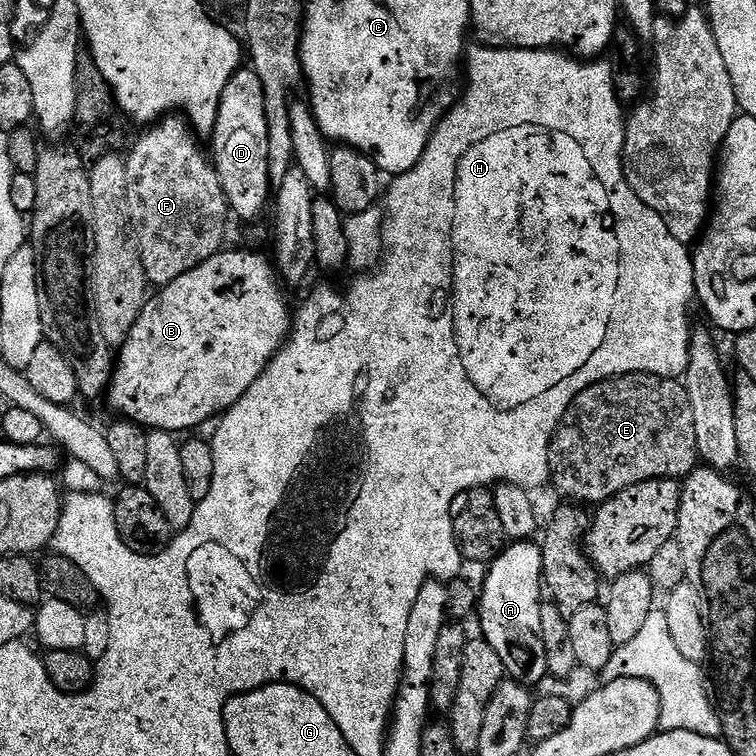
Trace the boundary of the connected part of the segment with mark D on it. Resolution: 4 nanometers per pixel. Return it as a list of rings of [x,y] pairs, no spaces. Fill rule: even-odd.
[[[241,67],[240,71],[234,74],[234,78],[230,78],[230,82],[226,86],[226,90],[222,90],[222,102],[218,106],[218,114],[216,115],[216,129],[212,132],[210,143],[212,143],[212,148],[210,144],[210,152],[214,157],[216,173],[220,176],[220,181],[222,182],[222,190],[228,199],[229,209],[231,209],[235,215],[237,212],[237,214],[240,215],[244,220],[252,220],[248,222],[259,221],[256,219],[258,219],[259,216],[263,214],[264,207],[266,207],[267,204],[269,207],[270,193],[273,191],[273,186],[272,179],[268,173],[268,131],[266,130],[266,102],[262,98],[262,82],[258,82],[258,74],[252,71],[251,67]]]

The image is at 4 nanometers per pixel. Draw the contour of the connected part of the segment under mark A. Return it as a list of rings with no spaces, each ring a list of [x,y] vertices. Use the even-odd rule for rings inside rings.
[[[512,542],[491,561],[484,588],[478,592],[478,621],[483,639],[498,650],[505,673],[519,684],[533,686],[546,680],[546,645],[542,642],[542,577],[544,553],[536,542]]]

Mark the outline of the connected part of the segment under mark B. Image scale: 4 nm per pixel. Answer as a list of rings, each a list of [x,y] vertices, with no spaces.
[[[221,250],[215,256],[210,257],[206,262],[202,262],[194,270],[182,274],[182,278],[174,278],[174,282],[163,285],[157,294],[149,295],[144,304],[142,314],[138,314],[138,322],[134,322],[134,330],[126,338],[126,342],[120,345],[118,355],[114,360],[112,369],[112,382],[106,389],[106,400],[112,403],[112,408],[123,419],[132,420],[135,424],[141,424],[146,430],[158,432],[171,432],[181,434],[188,432],[191,428],[196,428],[199,424],[204,424],[207,420],[215,421],[217,417],[235,406],[239,400],[258,382],[258,378],[268,369],[268,363],[275,358],[284,347],[284,341],[288,339],[288,334],[292,330],[294,323],[293,313],[288,313],[288,300],[284,297],[285,289],[282,281],[274,267],[273,261],[264,256],[259,256],[256,252],[228,252]]]

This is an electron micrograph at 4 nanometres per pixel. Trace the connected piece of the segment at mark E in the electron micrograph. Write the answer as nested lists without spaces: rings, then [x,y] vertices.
[[[632,373],[592,384],[570,404],[551,440],[549,481],[565,501],[601,504],[642,482],[683,477],[699,460],[683,381]]]

